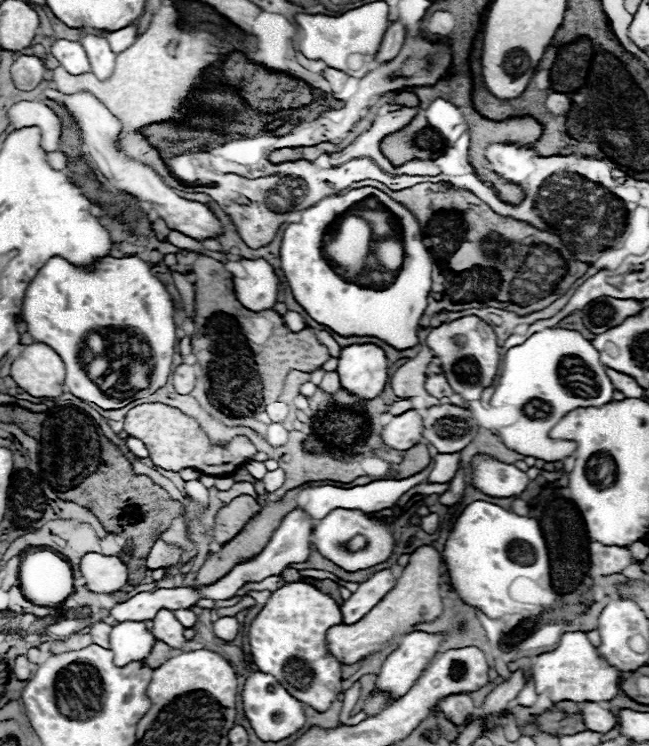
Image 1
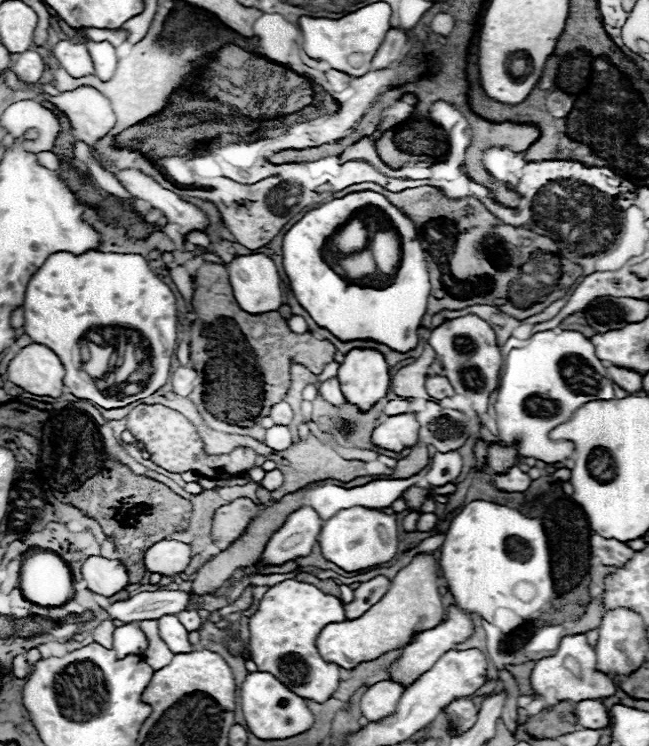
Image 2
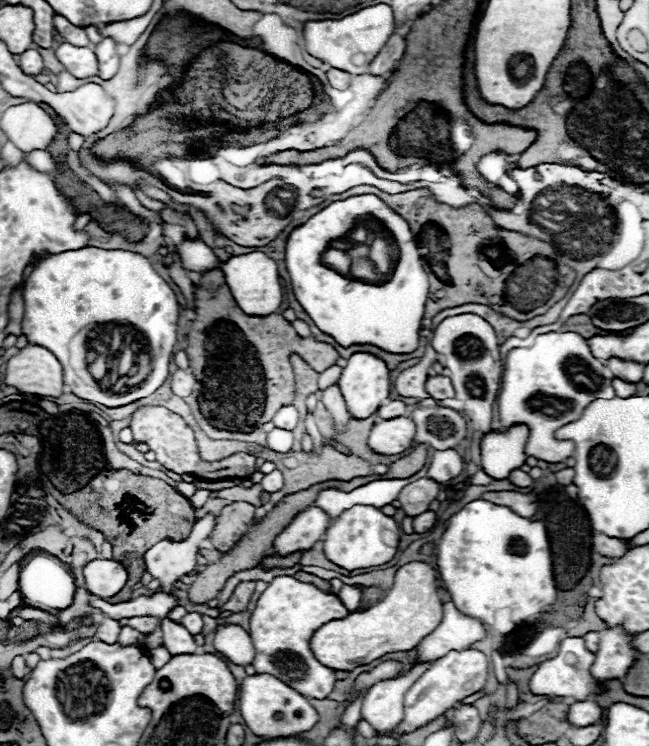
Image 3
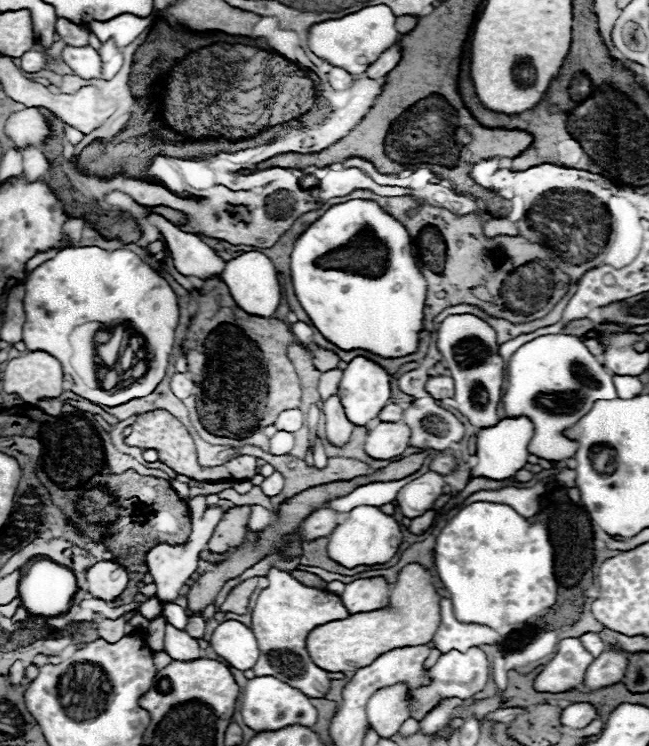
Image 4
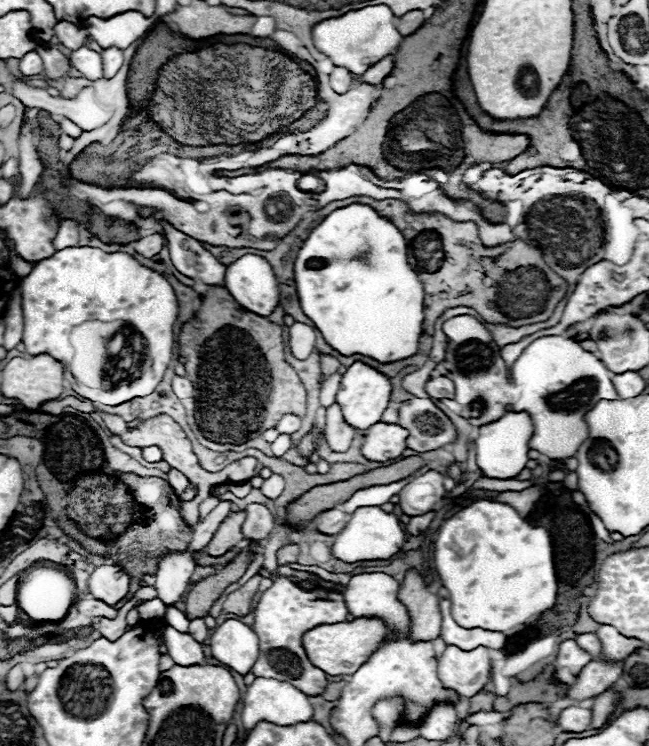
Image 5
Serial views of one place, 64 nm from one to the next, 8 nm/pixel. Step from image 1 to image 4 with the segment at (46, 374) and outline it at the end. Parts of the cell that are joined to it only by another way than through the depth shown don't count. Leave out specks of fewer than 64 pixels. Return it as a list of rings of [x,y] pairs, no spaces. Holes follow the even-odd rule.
[[[40,350],[12,358],[2,372],[2,390],[6,394],[20,396],[26,404],[32,404],[32,406],[36,406],[38,400],[44,400],[44,398],[58,398],[64,392],[62,382],[64,382],[62,364],[48,352],[40,352]]]

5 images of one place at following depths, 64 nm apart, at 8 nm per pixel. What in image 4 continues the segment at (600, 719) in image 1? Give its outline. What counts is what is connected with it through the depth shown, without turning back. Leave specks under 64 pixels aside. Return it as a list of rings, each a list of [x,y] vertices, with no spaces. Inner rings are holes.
[[[586,702],[570,704],[562,710],[562,724],[566,728],[586,728],[596,718],[596,708]]]

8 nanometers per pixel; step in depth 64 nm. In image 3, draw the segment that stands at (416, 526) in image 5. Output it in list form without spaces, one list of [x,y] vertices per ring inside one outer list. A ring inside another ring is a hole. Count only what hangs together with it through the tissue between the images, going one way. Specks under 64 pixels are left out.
[[[428,510],[428,512],[414,518],[414,532],[422,534],[422,532],[430,530],[434,524],[436,524],[436,514],[432,510]]]

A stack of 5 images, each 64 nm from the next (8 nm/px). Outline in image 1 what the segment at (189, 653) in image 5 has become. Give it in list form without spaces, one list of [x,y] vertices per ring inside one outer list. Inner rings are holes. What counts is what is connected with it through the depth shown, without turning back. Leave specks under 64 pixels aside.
[[[160,610],[152,622],[154,622],[152,634],[154,634],[158,640],[166,642],[166,644],[168,644],[170,648],[174,648],[174,650],[184,650],[184,644],[186,644],[184,626],[176,620],[174,612],[170,612],[170,610]]]

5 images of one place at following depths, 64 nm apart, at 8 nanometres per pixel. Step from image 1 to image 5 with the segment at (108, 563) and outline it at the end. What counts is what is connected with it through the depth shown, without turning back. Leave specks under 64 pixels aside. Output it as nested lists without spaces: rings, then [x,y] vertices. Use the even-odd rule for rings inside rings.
[[[104,564],[96,568],[90,576],[90,594],[96,600],[106,602],[108,606],[116,606],[126,598],[130,590],[128,574],[116,564]]]

